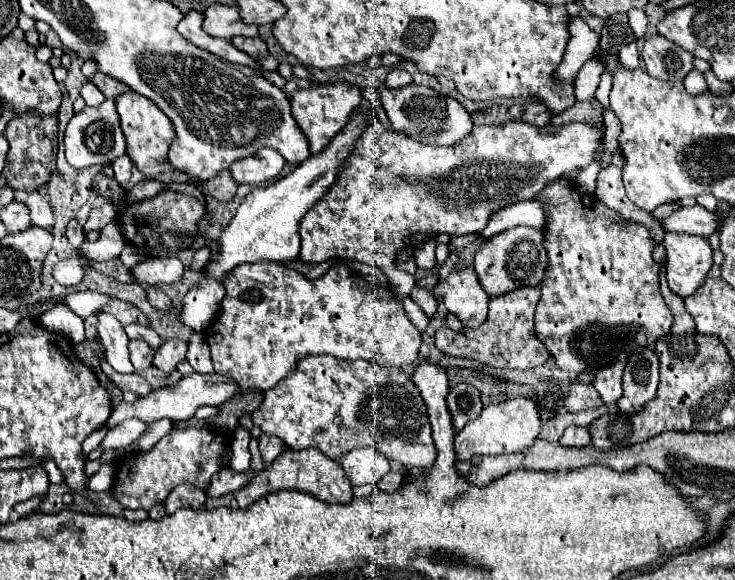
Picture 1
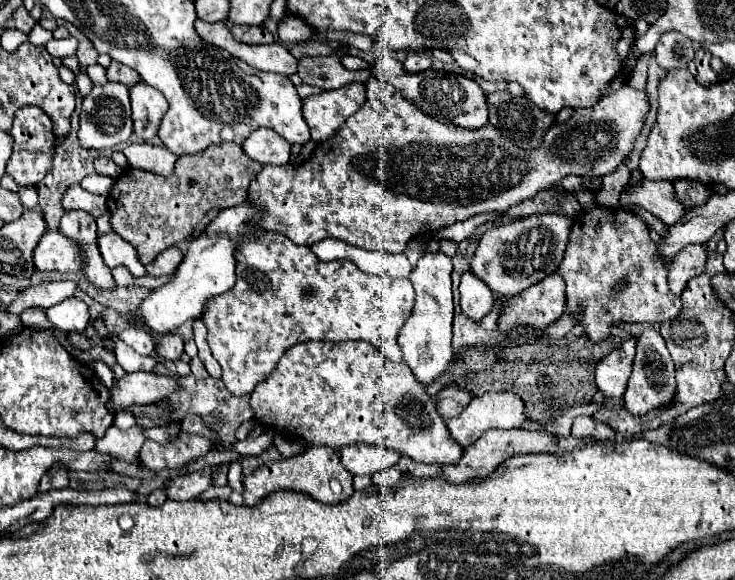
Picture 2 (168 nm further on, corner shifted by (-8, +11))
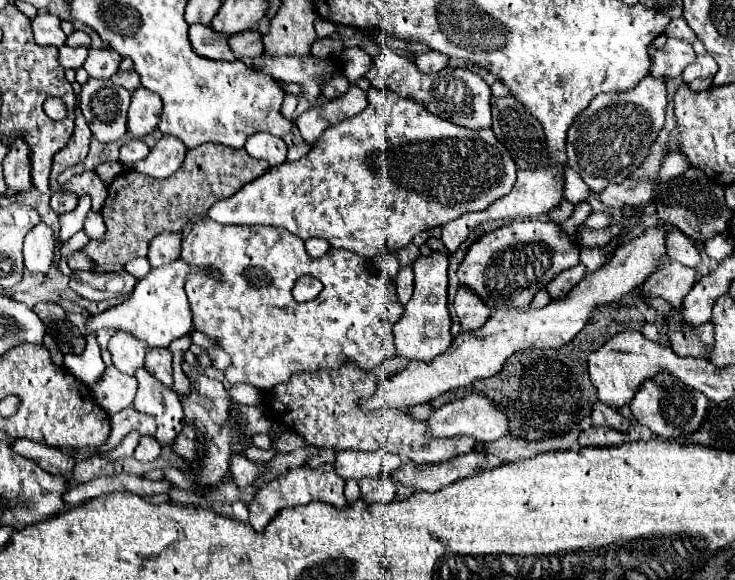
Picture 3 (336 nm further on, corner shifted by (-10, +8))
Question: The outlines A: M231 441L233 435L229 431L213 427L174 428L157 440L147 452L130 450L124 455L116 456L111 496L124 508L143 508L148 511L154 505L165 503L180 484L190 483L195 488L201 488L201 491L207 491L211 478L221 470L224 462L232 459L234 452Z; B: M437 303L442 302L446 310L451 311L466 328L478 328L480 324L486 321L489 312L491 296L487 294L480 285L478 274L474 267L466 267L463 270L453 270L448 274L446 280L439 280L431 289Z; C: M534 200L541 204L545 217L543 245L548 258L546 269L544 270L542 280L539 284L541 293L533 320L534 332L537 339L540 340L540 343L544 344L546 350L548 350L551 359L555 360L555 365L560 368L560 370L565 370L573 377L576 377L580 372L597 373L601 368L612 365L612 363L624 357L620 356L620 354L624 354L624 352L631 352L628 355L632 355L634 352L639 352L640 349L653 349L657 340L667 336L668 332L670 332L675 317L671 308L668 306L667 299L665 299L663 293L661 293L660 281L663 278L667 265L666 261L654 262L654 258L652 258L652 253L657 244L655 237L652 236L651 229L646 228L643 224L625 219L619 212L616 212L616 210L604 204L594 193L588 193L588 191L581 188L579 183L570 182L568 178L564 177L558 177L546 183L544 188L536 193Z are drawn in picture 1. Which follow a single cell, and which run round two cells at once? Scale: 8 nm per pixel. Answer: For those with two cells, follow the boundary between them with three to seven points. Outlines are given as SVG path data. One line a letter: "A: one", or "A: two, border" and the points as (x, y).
A: one
B: one
C: one

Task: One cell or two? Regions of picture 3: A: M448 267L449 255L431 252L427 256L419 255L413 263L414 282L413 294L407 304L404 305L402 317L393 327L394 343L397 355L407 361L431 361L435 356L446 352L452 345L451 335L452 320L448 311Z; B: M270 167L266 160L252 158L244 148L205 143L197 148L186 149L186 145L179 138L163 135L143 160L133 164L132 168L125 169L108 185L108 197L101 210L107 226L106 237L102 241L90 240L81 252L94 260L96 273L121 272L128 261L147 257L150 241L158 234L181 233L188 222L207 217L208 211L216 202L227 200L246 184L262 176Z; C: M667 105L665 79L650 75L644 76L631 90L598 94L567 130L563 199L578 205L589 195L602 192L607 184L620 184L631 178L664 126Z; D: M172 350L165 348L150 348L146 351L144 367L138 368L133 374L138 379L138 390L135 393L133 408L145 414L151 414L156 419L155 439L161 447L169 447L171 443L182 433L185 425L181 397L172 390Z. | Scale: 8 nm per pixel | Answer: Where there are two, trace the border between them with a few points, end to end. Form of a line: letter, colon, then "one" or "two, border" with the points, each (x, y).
A: one
B: two, border (187, 149), (181, 165), (168, 177), (156, 178), (131, 168)
C: two, border (566, 165), (577, 173), (592, 193)
D: two, border (143, 367), (164, 386), (171, 388)

